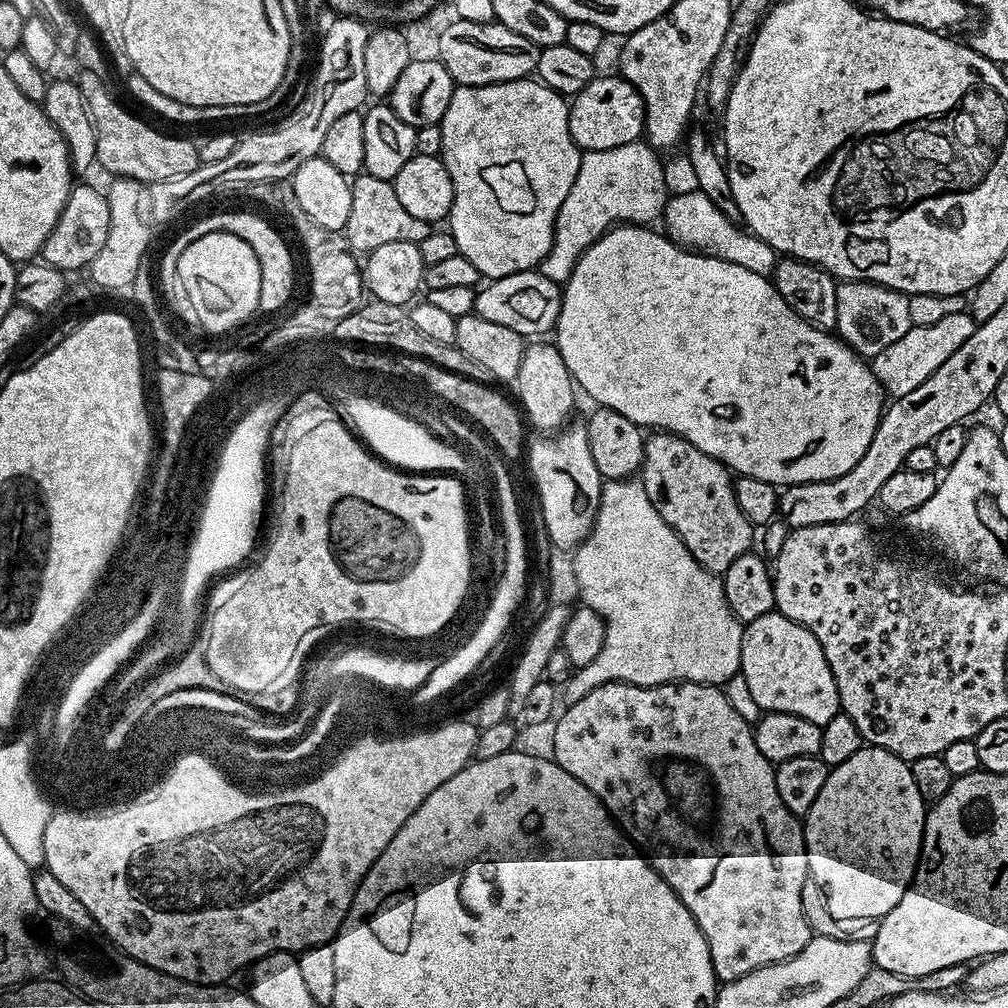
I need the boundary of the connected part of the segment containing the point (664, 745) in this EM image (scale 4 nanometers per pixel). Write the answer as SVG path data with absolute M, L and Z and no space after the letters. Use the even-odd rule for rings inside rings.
M677 682L675 684L659 684L658 686L650 686L643 688L642 686L634 686L633 684L603 684L594 690L590 690L590 694L586 694L586 698L578 698L578 702L567 705L563 710L564 713L559 713L556 720L557 729L554 731L554 750L552 759L555 760L558 766L562 766L562 770L566 770L574 778L578 778L578 782L582 782L587 786L599 800L604 803L606 811L612 815L612 819L616 821L621 832L636 845L637 849L646 857L652 869L659 874L669 886L678 894L678 898L686 906L686 910L690 910L690 914L694 918L694 922L698 922L698 926L702 930L702 934L706 938L706 942L710 946L710 958L714 966L714 974L717 981L727 982L729 980L737 980L746 974L750 974L759 968L765 968L771 964L777 964L783 960L794 958L794 954L798 954L811 942L814 935L812 928L807 924L807 916L803 913L802 906L802 890L803 884L810 880L808 871L808 847L804 845L804 825L790 810L786 810L786 806L782 806L782 798L778 798L778 786L774 782L774 774L776 769L771 760L768 760L762 750L758 750L758 746L754 742L754 728L751 723L747 724L744 721L744 716L728 701L728 696L724 693L723 687L715 684L686 684Z

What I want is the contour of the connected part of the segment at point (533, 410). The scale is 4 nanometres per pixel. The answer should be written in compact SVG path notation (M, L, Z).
M544 342L529 343L524 349L522 366L518 366L518 374L514 381L517 396L515 399L527 423L529 420L534 427L544 431L541 433L552 434L569 423L568 415L572 412L572 403L575 402L577 393L574 391L572 375L566 370L566 362L562 362L562 354L556 349L555 343L540 343Z

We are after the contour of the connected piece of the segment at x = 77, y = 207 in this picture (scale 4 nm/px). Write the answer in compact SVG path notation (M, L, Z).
M73 183L70 194L66 198L66 206L62 206L62 214L58 222L54 222L54 230L46 238L42 249L45 264L54 266L66 274L73 274L79 268L87 269L92 260L102 250L110 233L110 204L107 195L92 184Z

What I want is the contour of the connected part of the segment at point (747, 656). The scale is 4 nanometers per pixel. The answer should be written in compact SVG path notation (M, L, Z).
M773 610L744 624L739 675L744 676L744 688L749 698L760 707L761 713L794 714L798 718L806 718L806 722L823 726L841 711L838 686L834 686L834 674L830 674L830 666L826 662L826 654L822 654L822 646L818 646L818 638L814 638L804 624L786 618L781 612Z

